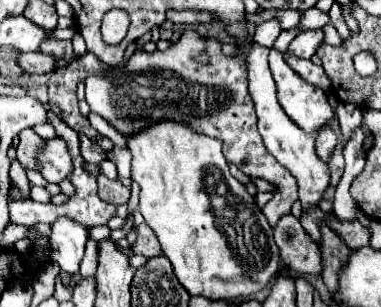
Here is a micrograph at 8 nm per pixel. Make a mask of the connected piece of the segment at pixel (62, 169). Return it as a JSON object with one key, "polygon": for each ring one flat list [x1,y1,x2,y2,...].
{"polygon":[[43,139,43,147,37,155,39,173,49,183,59,183,71,173,71,155,61,139]]}

